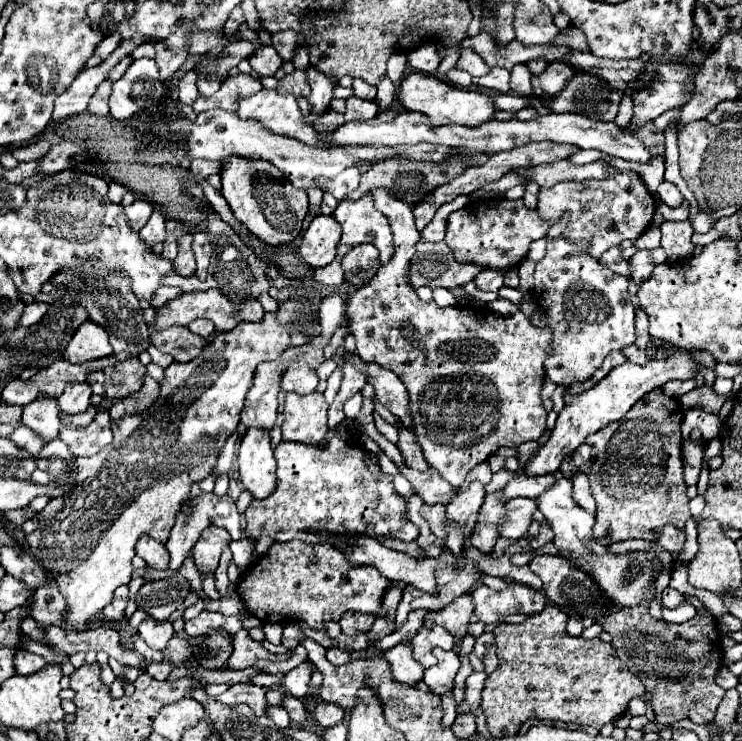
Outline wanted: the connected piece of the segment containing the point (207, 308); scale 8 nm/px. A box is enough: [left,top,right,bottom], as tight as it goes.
[150,289,264,333]

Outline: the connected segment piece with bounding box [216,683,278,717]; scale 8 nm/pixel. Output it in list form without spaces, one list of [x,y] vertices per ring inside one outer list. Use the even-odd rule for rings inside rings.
[[[278,683],[272,685],[272,687],[254,687],[254,685],[234,685],[230,687],[226,693],[222,693],[220,697],[216,697],[218,701],[226,703],[226,705],[236,705],[236,703],[246,703],[254,709],[254,713],[258,717],[266,715],[266,707],[268,707],[268,701],[266,701],[266,693],[270,689],[278,689]]]

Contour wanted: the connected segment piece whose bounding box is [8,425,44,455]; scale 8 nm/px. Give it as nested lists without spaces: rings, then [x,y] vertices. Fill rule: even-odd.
[[[24,425],[16,427],[14,433],[12,433],[8,439],[10,439],[16,447],[24,449],[24,451],[30,453],[30,455],[38,455],[40,449],[44,447],[44,441],[42,441],[32,429],[28,429],[28,427],[24,427]]]

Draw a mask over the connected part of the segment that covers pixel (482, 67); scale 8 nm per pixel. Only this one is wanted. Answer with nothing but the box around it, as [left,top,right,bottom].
[456,49,490,77]

